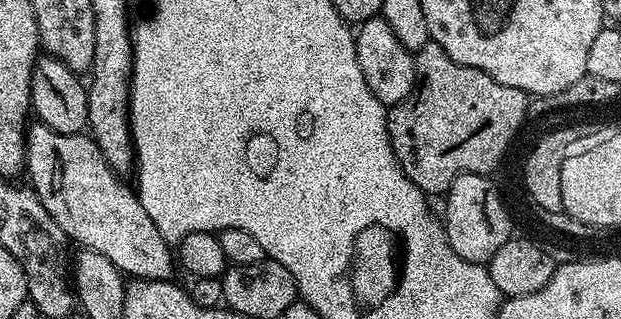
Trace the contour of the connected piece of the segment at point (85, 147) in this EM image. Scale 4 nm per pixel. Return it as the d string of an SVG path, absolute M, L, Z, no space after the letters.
M35 122L27 129L27 163L25 176L28 176L30 187L34 188L41 206L49 210L49 218L61 226L72 245L80 244L80 249L97 254L105 254L113 266L117 266L124 277L137 280L169 280L176 279L177 256L172 245L161 238L157 226L153 226L153 218L145 214L145 206L141 206L136 189L130 183L123 184L124 177L109 166L105 154L96 146L90 135L57 134L49 126Z

